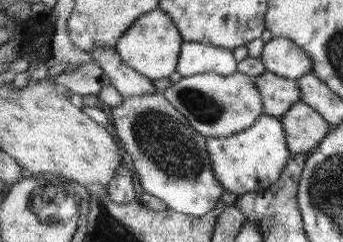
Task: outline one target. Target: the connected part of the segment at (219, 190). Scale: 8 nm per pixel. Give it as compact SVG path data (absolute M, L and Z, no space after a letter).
M162 93L123 96L122 104L112 108L109 118L109 128L133 160L143 192L161 198L167 208L189 216L203 216L217 206L224 190L213 175L206 137L193 129L185 115L169 104Z

